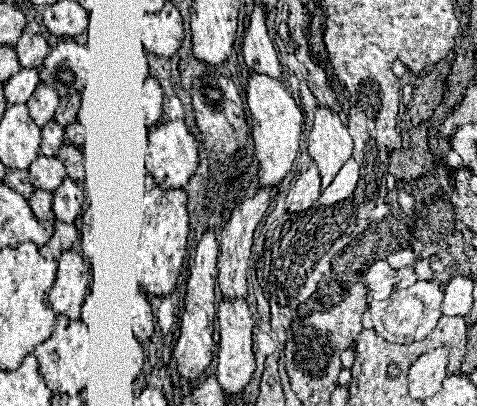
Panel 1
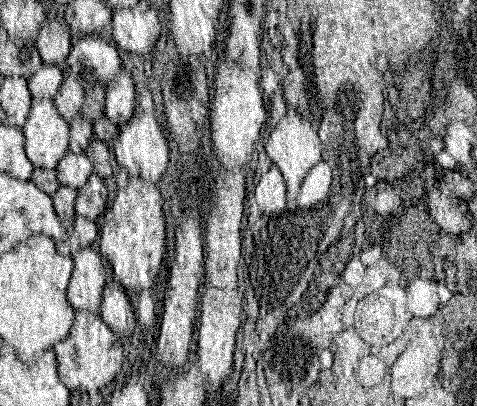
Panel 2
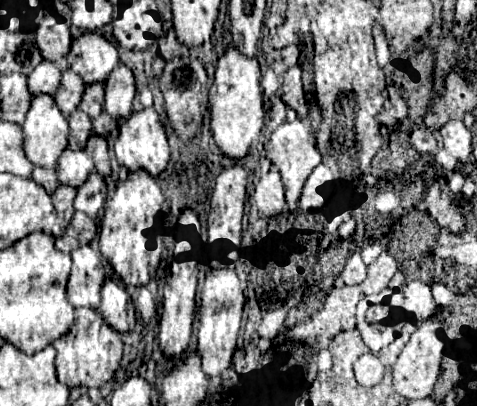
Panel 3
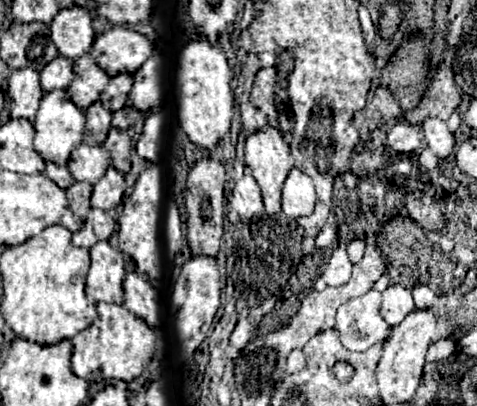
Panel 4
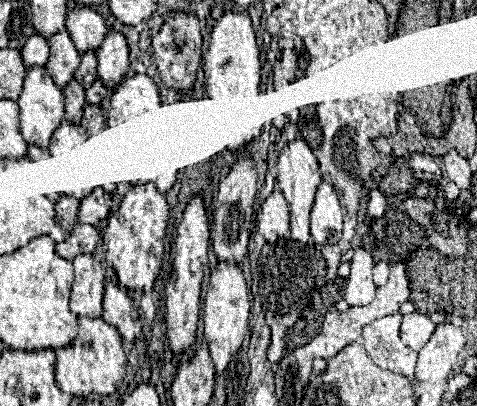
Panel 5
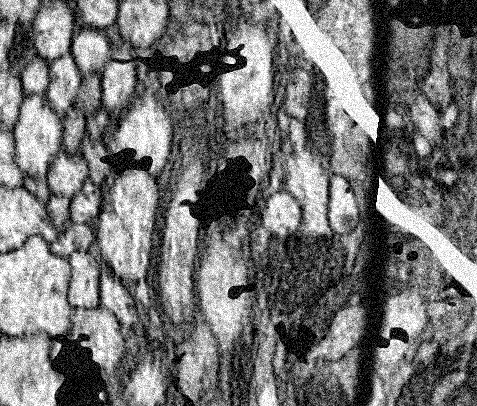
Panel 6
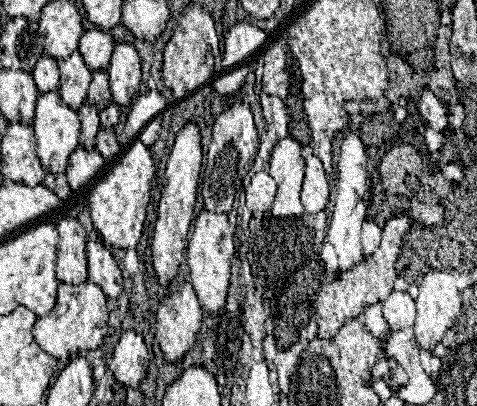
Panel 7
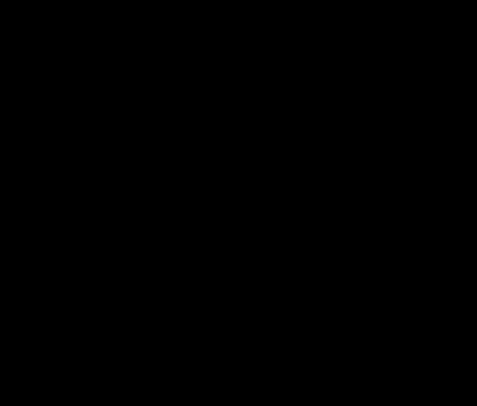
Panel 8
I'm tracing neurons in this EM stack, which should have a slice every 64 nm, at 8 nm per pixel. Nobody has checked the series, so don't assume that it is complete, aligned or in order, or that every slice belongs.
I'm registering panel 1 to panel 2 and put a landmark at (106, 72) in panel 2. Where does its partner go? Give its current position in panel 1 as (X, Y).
(82, 72)

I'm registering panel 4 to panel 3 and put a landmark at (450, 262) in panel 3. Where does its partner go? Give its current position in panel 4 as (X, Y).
(435, 263)

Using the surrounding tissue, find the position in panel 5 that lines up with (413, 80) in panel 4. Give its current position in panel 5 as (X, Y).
(434, 113)

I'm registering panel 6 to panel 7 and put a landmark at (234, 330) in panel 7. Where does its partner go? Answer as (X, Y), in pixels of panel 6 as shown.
(247, 353)

